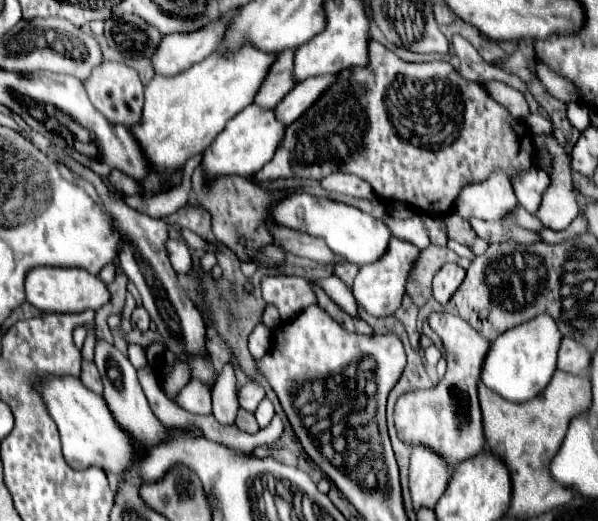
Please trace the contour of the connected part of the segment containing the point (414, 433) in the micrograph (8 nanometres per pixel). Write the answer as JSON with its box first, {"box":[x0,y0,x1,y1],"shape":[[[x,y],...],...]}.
{"box":[394,312,490,470],"shape":[[[432,312],[428,322],[446,346],[448,370],[436,386],[426,390],[418,388],[402,394],[394,408],[394,422],[398,438],[406,446],[426,446],[436,452],[448,464],[448,468],[454,470],[460,462],[478,456],[484,448],[476,382],[480,378],[482,358],[486,356],[490,342],[486,342],[478,332],[474,332],[462,318],[448,312]]]}

